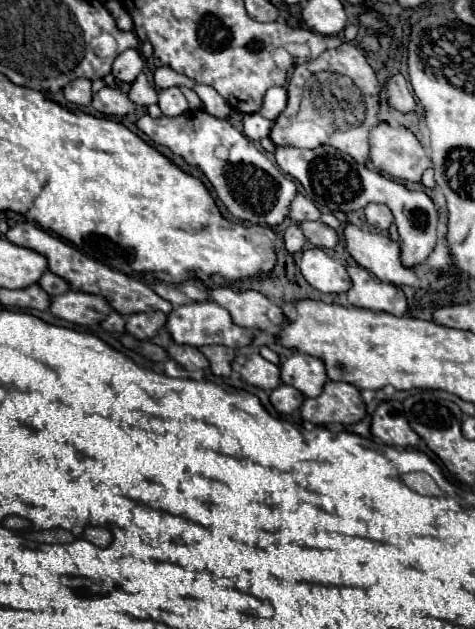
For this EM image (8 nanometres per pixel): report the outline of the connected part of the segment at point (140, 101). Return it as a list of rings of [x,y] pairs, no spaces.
[[[140,73],[140,75],[136,77],[136,81],[132,83],[132,89],[130,89],[128,95],[130,95],[130,99],[132,99],[136,105],[140,105],[140,107],[148,107],[148,105],[152,105],[152,103],[158,101],[158,93],[156,93],[154,87],[150,85],[146,73]]]

